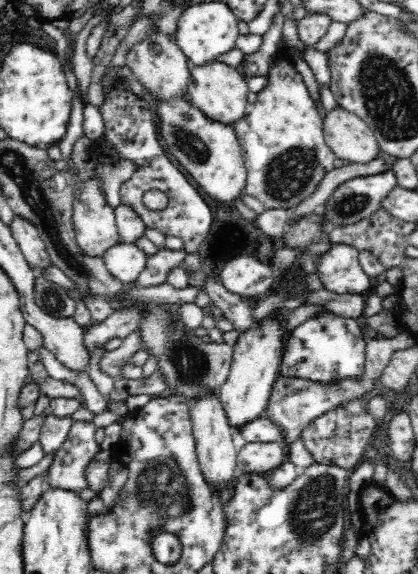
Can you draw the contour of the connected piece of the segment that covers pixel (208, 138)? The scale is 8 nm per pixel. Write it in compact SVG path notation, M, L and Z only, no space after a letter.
M169 98L157 104L157 116L161 126L161 136L169 146L169 152L181 163L191 178L197 182L211 198L227 206L239 204L247 170L244 163L242 146L234 125L213 120L203 115L195 104L189 104L185 98Z

